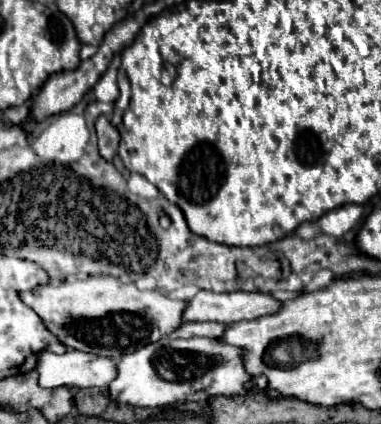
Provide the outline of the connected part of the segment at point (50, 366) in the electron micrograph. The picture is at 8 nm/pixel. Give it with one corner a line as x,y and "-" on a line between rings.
69,349
61,355
43,351
37,361
41,387
103,387
117,377
117,363
111,357
99,357
93,353

